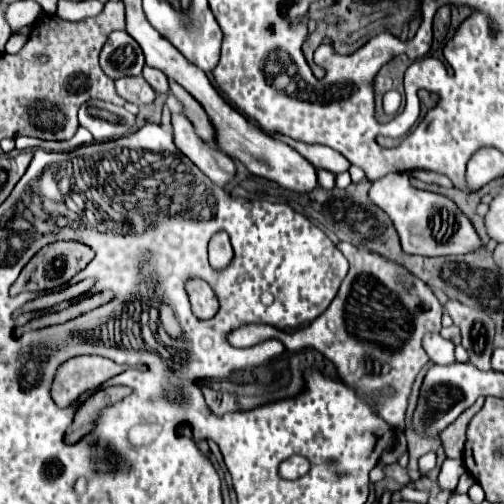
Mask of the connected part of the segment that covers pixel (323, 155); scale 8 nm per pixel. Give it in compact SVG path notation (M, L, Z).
M269 133L269 137L279 139L279 141L291 145L295 151L299 151L301 155L305 155L317 169L327 169L331 173L343 173L351 165L341 153L337 153L331 147L325 147L325 145L309 145L309 143L303 143L303 141L295 141L291 137L283 137L279 133Z

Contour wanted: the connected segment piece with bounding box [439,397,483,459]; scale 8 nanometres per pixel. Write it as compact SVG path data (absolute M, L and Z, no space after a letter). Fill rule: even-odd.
M479 397L473 407L469 407L465 413L461 413L451 425L447 425L447 427L439 433L447 457L451 457L451 459L459 459L459 457L461 457L467 425L469 425L469 421L473 419L473 415L475 415L481 407L483 407L483 397Z

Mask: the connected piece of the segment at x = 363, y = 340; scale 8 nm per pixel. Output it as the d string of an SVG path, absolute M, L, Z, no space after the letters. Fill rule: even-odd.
M339 243L337 247L351 265L349 273L327 311L313 319L309 327L285 333L270 325L251 323L229 331L227 341L233 347L251 347L275 337L283 341L289 351L315 347L335 363L341 381L363 391L361 395L373 395L373 391L393 385L397 393L385 399L381 407L377 407L377 413L395 429L403 429L411 387L419 371L429 363L421 341L427 333L441 331L443 307L433 291L405 267L349 243Z

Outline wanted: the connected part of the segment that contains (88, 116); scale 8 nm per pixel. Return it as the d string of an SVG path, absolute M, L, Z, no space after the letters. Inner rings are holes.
M89 99L79 109L79 125L89 129L97 143L103 143L131 135L135 131L135 115L131 115L125 107Z

